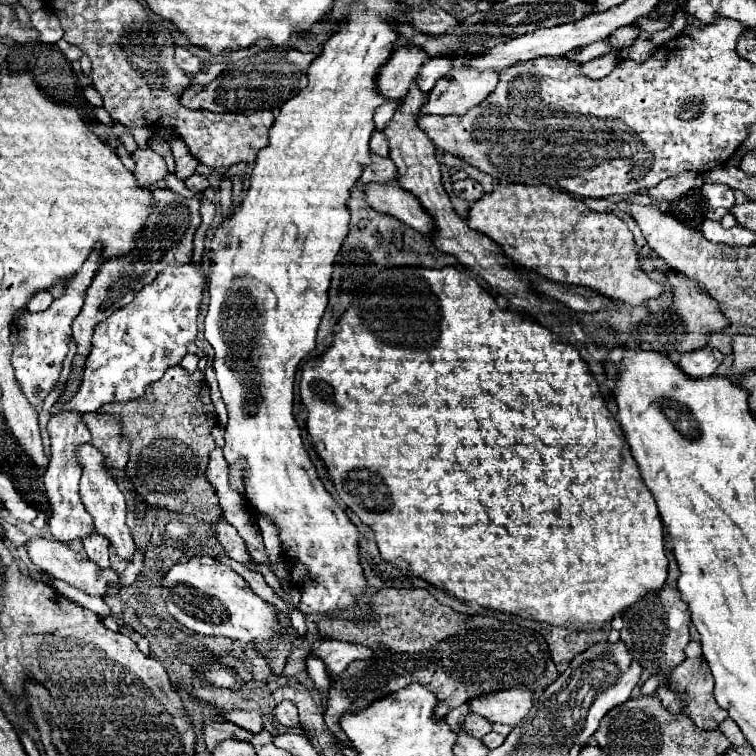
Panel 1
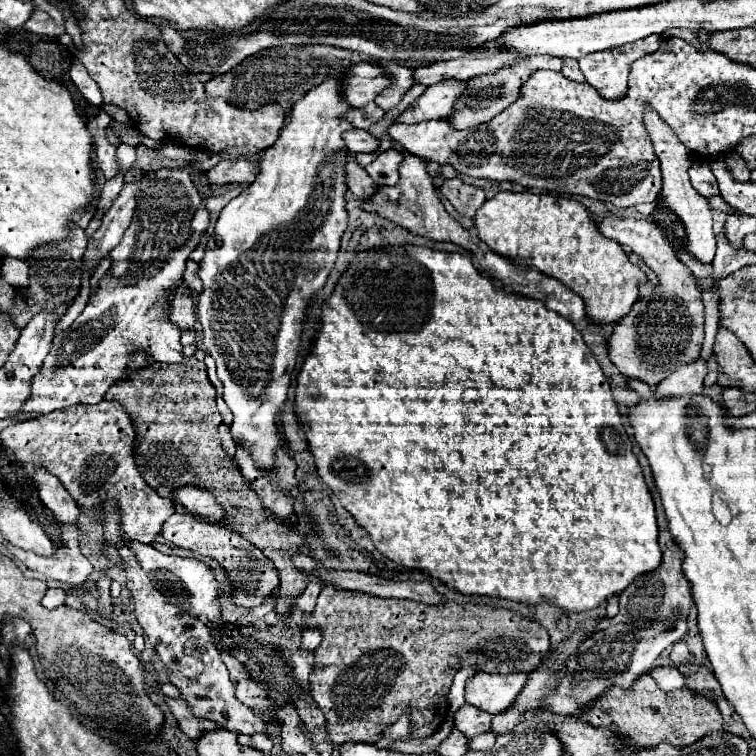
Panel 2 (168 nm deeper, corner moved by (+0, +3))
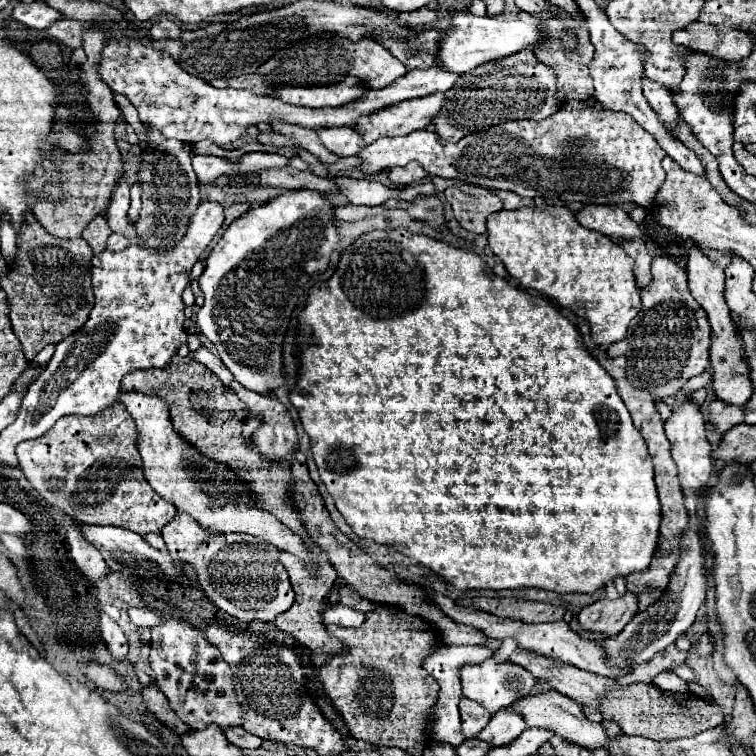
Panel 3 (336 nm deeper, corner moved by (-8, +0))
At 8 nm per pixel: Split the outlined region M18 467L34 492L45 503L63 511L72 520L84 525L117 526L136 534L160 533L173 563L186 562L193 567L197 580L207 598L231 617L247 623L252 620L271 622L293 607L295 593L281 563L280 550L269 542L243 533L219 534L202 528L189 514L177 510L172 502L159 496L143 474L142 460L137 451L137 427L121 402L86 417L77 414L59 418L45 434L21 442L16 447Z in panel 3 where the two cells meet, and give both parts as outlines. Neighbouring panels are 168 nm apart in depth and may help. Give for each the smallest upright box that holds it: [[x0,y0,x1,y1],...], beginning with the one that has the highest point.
[[16,402,178,535],[160,511,295,623]]

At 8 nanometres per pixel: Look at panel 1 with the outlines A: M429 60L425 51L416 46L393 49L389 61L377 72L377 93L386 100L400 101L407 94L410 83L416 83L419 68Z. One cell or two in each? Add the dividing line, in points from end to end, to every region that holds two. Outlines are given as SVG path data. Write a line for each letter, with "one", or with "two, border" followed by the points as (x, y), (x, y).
A: one

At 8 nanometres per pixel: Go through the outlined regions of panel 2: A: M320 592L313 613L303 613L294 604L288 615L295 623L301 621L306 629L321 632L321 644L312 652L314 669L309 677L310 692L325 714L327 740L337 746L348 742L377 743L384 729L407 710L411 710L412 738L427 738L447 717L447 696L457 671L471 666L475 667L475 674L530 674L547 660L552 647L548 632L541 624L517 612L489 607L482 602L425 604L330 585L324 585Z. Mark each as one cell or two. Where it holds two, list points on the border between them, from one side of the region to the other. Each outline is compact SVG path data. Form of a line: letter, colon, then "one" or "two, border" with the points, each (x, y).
A: one

